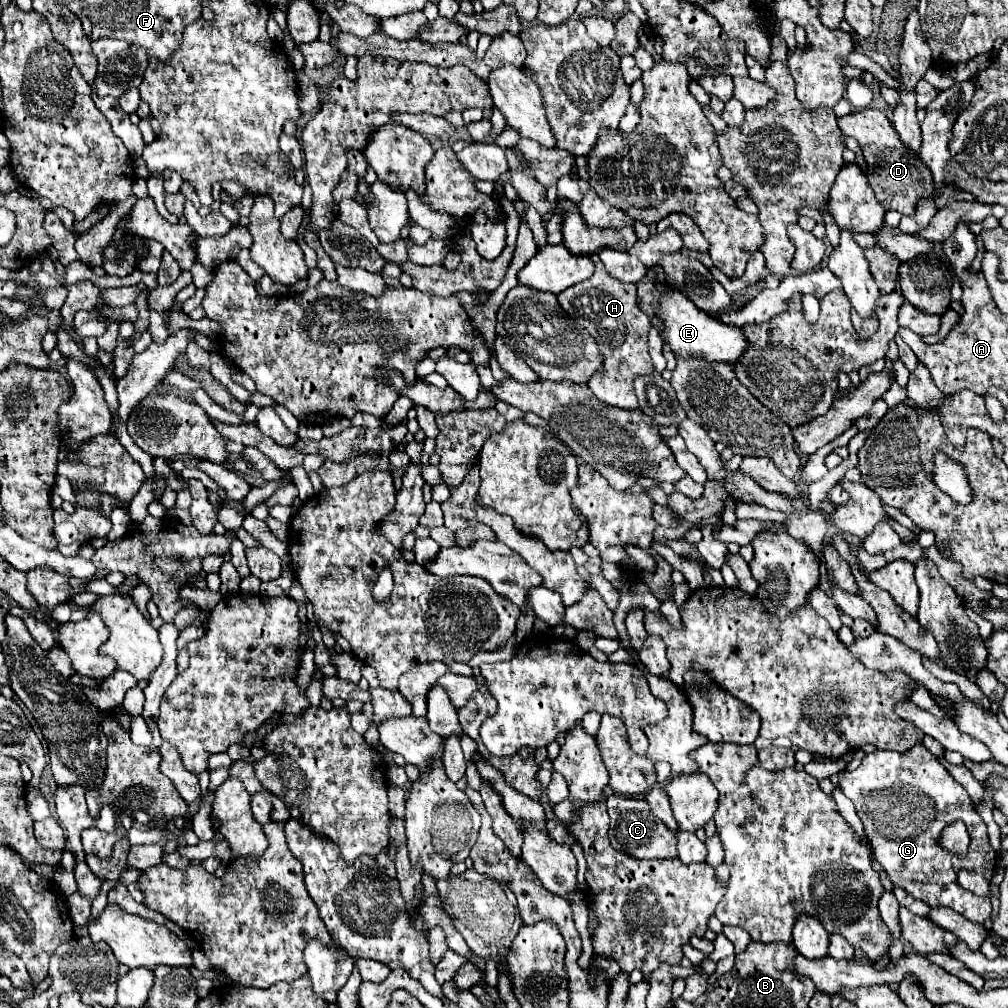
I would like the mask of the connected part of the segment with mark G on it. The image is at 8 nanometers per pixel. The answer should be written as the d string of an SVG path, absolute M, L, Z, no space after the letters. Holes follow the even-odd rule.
M922 743L906 753L874 751L866 755L858 769L840 773L838 787L854 803L856 813L864 823L874 859L888 871L892 883L930 907L950 907L972 923L984 923L990 917L990 899L962 889L956 879L960 869L994 871L998 857L988 843L986 823L972 809L970 795L964 787L952 779ZM952 821L964 821L970 833L966 853L952 853L940 847L942 829Z

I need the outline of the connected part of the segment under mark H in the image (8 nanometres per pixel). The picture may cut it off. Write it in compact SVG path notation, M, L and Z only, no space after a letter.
M596 263L594 275L588 281L580 281L578 285L562 291L558 301L562 309L566 309L568 315L574 315L578 325L596 339L600 351L604 353L604 373L596 373L596 377L588 381L592 393L610 407L638 411L640 405L634 393L634 379L638 375L650 375L654 369L648 355L650 319L636 303L636 285L614 279L604 269L604 263Z

